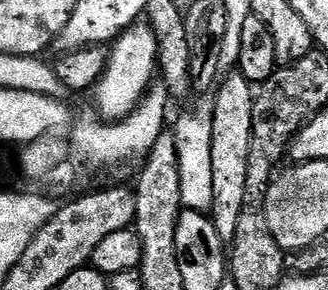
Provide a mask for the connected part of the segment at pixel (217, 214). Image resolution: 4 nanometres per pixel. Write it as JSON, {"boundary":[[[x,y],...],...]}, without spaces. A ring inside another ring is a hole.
{"boundary":[[[240,73],[227,74],[221,80],[217,91],[218,97],[214,97],[212,101],[214,105],[212,193],[214,196],[208,215],[209,218],[214,218],[215,233],[223,239],[223,244],[229,245],[236,237],[236,225],[240,225],[240,209],[244,209],[244,197],[248,189],[248,149],[252,145],[252,113],[256,91]]]}

